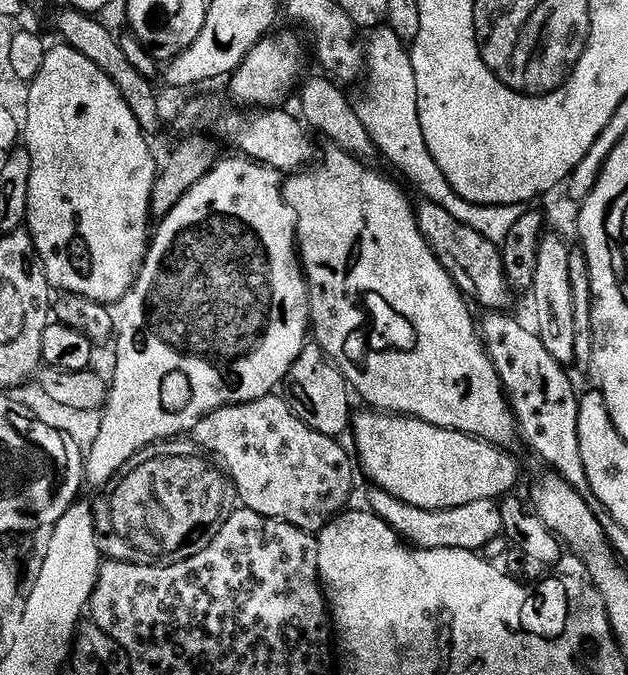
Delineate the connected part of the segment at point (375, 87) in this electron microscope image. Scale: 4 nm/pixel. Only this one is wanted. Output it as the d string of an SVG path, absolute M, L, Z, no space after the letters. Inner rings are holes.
M377 27L369 36L372 37L368 44L366 40L364 53L368 89L364 92L364 101L360 105L357 103L354 109L362 120L362 126L366 126L377 153L385 156L421 192L419 195L423 199L442 206L458 218L458 222L470 226L492 244L503 244L506 234L510 234L518 218L522 218L525 205L471 204L445 182L442 170L438 170L438 162L434 162L430 154L430 146L426 146L426 138L422 138L422 126L418 122L418 82L414 78L411 51L390 27Z

